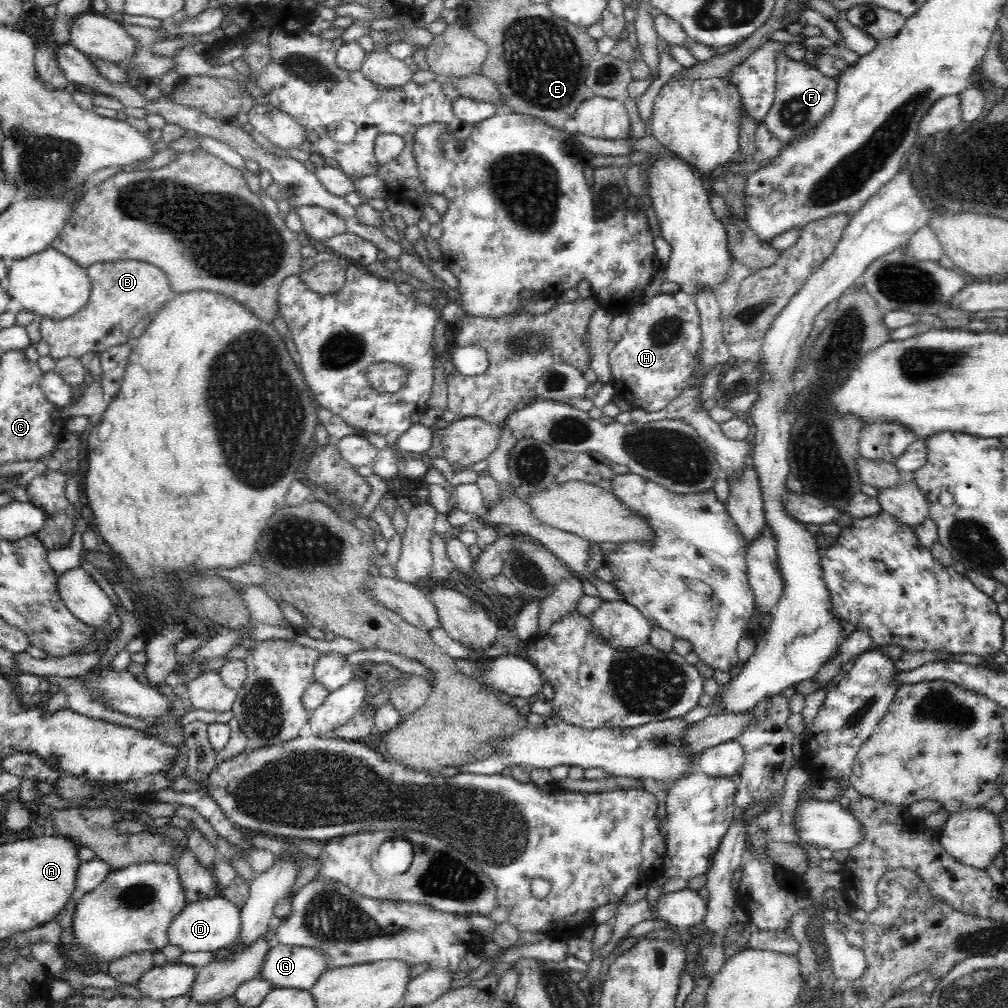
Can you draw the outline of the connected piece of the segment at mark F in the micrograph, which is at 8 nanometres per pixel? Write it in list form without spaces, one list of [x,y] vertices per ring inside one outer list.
[[[786,56],[778,58],[778,72],[776,72],[776,83],[778,87],[775,89],[775,100],[769,109],[768,115],[763,119],[762,124],[770,130],[773,136],[778,137],[784,144],[793,143],[796,139],[803,137],[805,132],[810,132],[812,128],[816,128],[820,121],[832,112],[837,96],[837,82],[835,78],[828,78],[823,73],[819,73],[815,68],[808,65],[804,60],[796,62],[796,60],[787,60]]]

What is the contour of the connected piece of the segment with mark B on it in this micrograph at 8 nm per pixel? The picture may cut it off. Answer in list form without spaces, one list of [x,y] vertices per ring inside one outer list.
[[[106,261],[91,264],[85,271],[91,280],[91,294],[87,303],[78,312],[62,320],[39,317],[41,340],[48,344],[48,355],[55,361],[68,356],[80,359],[86,353],[133,343],[129,333],[136,324],[143,318],[154,317],[176,295],[162,269],[146,261]]]

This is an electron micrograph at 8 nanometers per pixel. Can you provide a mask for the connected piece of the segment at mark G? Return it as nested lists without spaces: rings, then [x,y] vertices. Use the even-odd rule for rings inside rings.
[[[274,943],[266,952],[264,962],[262,962],[262,970],[258,972],[258,975],[268,981],[272,989],[310,989],[312,984],[316,983],[320,974],[327,969],[323,952],[316,951],[316,948]]]

